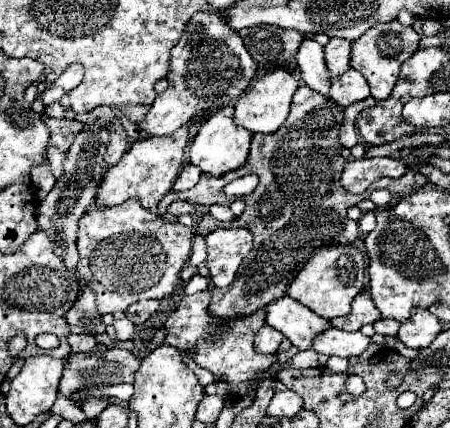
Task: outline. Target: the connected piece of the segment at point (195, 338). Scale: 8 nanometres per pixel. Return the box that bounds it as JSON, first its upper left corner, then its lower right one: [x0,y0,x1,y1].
[166,290,274,402]

